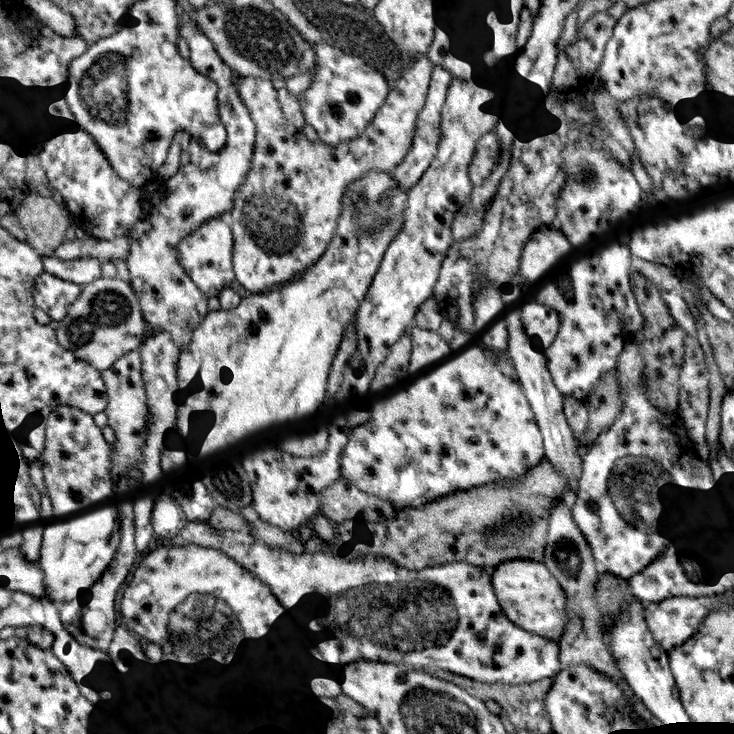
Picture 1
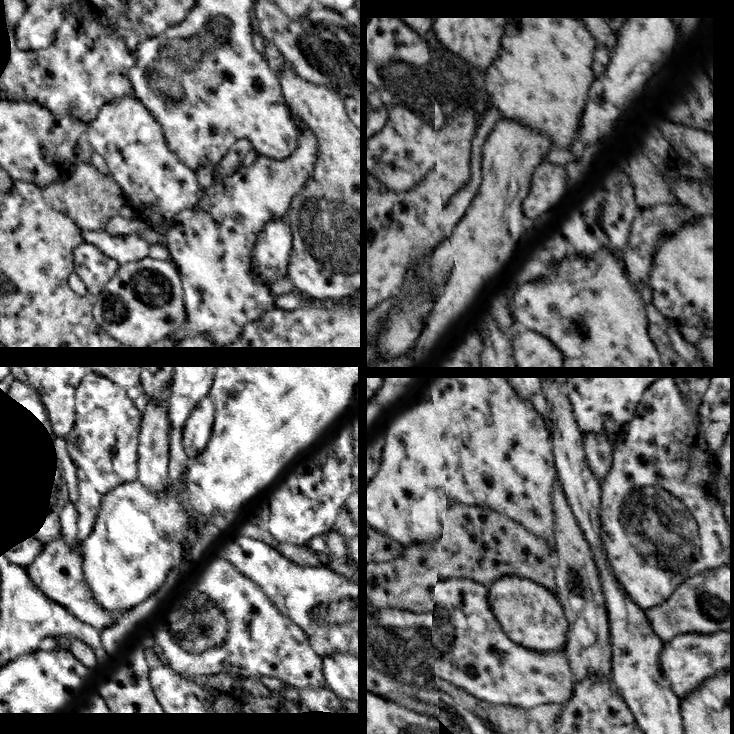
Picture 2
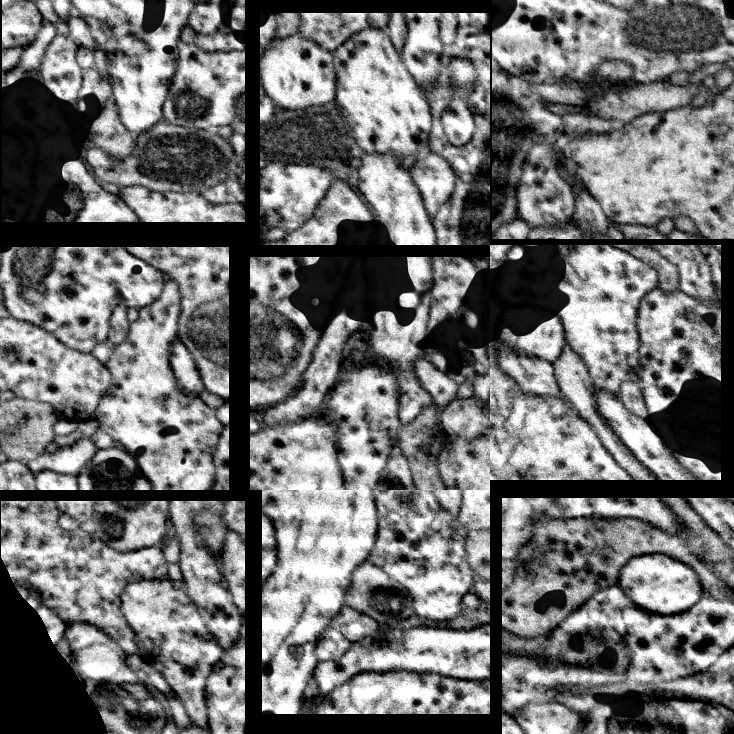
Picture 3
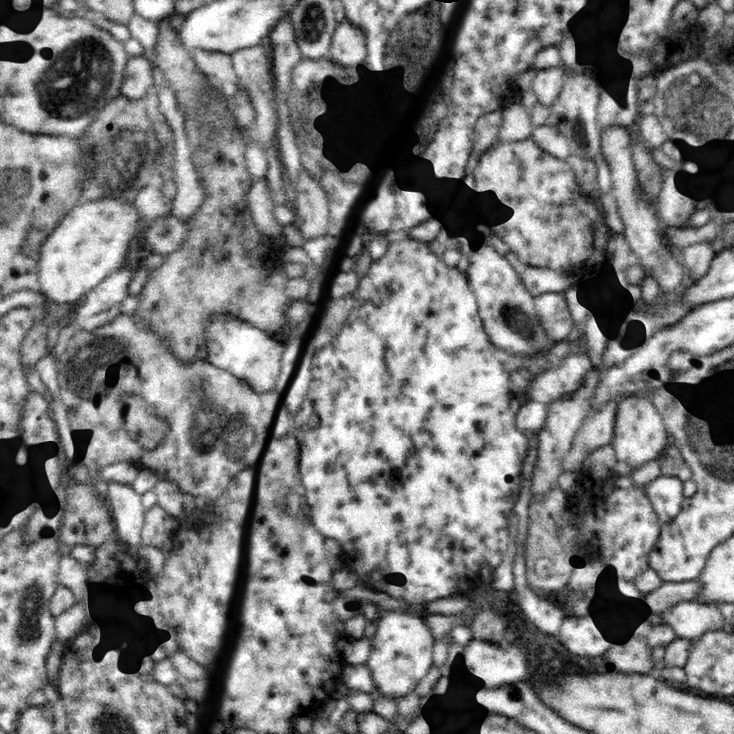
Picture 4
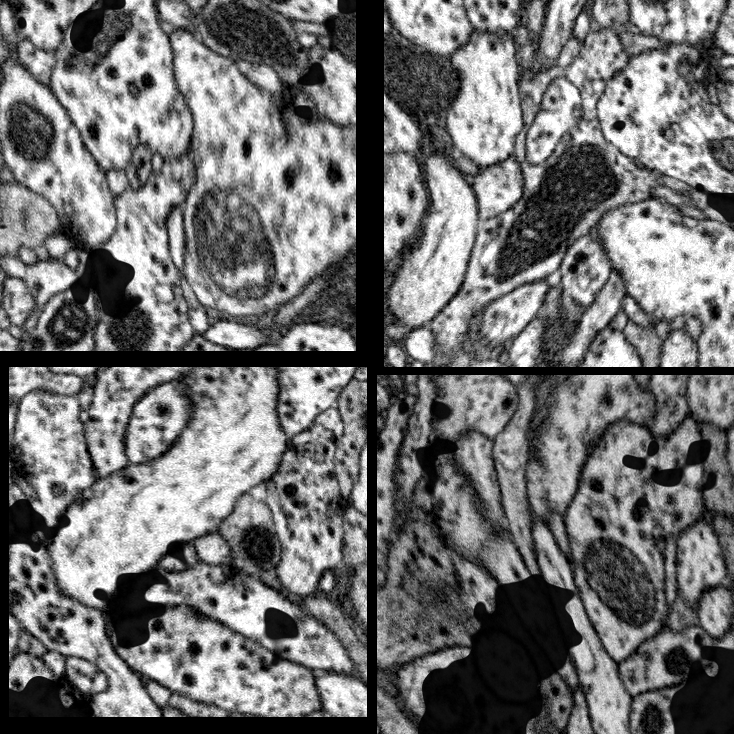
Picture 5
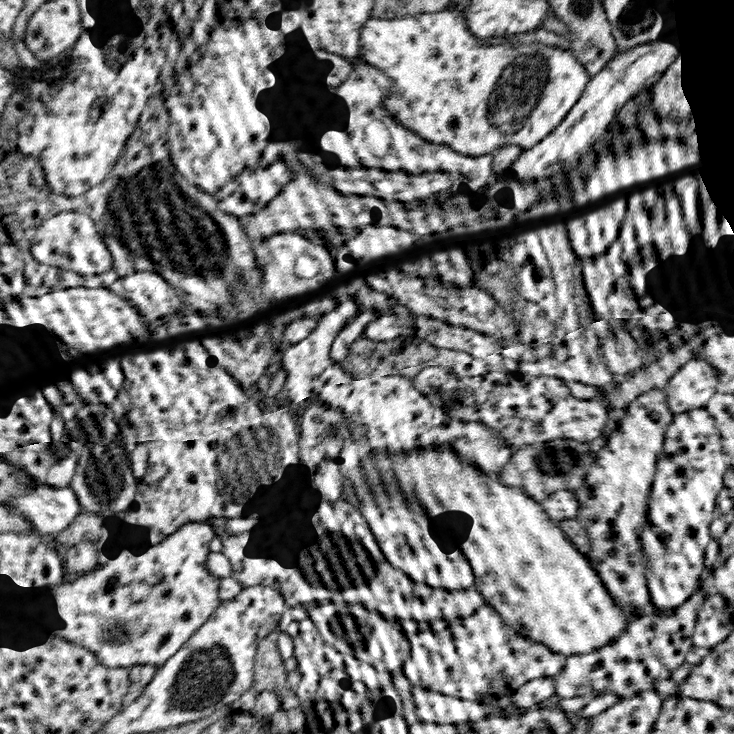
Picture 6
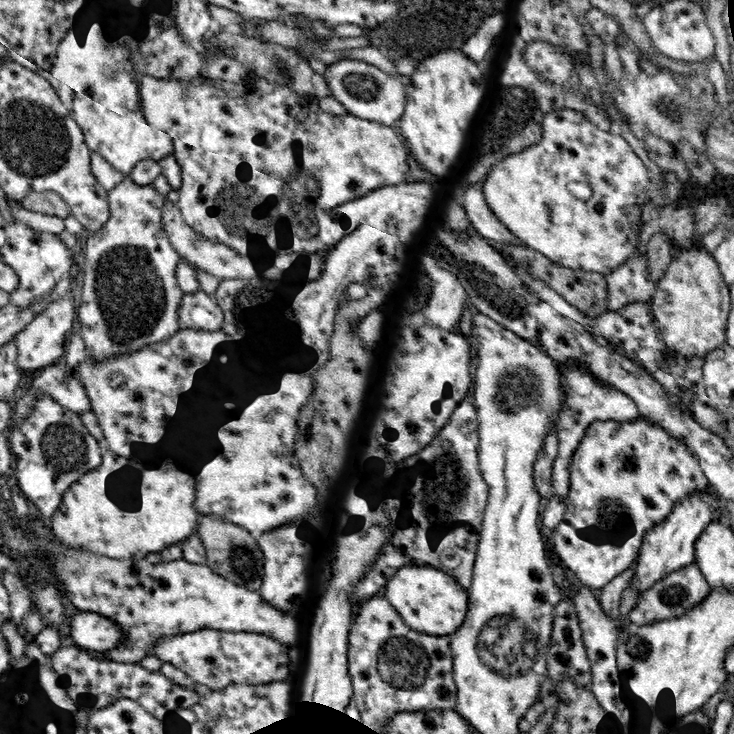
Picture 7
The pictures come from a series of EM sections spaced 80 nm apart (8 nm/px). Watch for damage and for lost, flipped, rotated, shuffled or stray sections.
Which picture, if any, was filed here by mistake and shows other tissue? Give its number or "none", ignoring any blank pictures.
4

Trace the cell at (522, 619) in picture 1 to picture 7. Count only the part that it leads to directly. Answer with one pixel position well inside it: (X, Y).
(429, 602)

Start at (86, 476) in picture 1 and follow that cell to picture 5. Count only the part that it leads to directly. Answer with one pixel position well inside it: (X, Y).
(48, 458)

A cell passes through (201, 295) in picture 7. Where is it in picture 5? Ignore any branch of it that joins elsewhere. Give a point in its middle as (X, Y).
(236, 337)

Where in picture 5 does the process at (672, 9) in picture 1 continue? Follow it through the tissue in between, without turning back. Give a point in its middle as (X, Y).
(655, 113)

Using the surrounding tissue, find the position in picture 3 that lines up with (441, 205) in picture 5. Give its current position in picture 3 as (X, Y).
(390, 212)

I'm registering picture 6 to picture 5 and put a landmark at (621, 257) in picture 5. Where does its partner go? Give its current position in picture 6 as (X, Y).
(235, 152)

